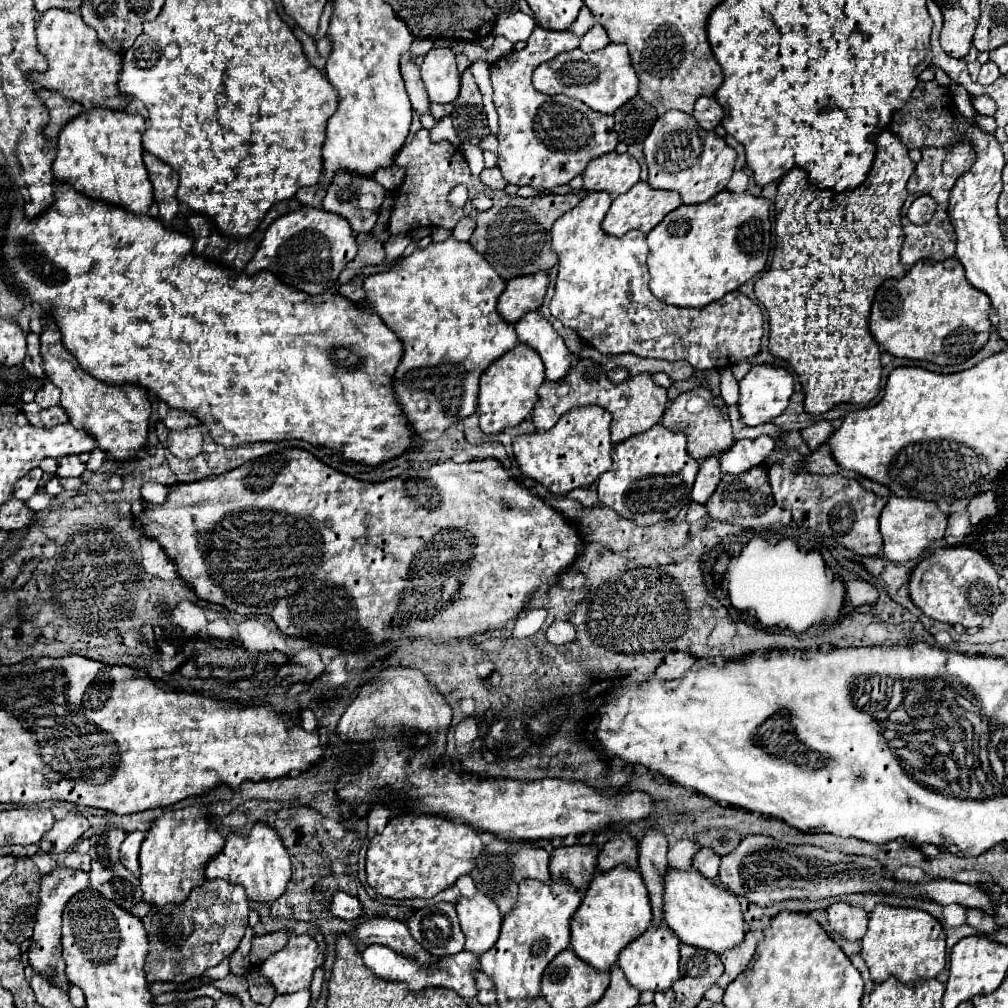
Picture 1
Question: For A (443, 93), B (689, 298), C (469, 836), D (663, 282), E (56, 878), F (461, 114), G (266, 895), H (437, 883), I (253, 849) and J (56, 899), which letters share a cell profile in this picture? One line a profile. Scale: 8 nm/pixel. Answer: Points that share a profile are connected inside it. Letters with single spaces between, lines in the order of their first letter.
A
B D
C H
E J
F
G I

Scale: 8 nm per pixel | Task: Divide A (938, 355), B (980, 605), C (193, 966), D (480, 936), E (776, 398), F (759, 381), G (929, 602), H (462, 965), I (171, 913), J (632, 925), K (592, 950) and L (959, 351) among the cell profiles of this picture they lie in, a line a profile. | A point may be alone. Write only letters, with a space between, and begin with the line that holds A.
A L
B G
C I
D
E F
H
J K

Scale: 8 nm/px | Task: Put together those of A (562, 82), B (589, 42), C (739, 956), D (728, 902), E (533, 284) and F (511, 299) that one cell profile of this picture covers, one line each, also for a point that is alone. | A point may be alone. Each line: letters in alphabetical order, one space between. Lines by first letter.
A
B
C
D
E F

